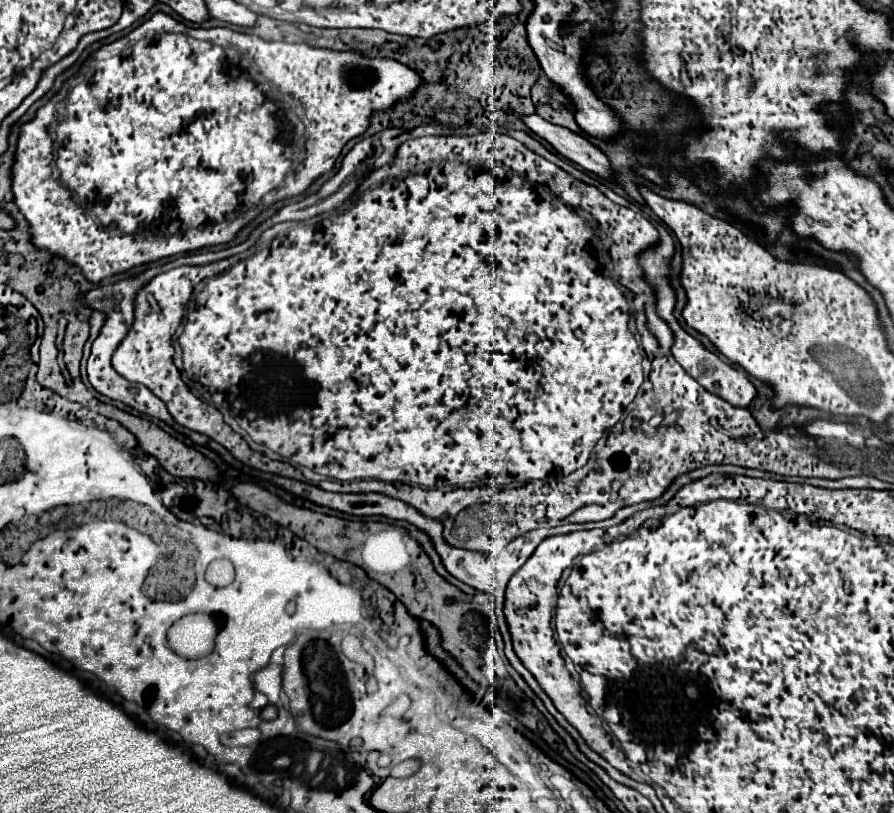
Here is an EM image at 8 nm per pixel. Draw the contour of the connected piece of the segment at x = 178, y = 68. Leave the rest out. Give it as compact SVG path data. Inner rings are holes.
M155 13L155 15L153 15L153 17L151 17L151 19L149 19L149 21L145 21L145 23L143 23L143 25L141 25L141 27L137 27L137 28L135 28L135 29L134 29L134 30L132 30L132 31L131 31L131 32L130 32L130 33L129 33L129 34L128 34L128 35L126 35L126 36L124 36L124 37L122 37L122 38L120 38L120 39L118 39L118 40L116 40L116 41L114 41L114 42L112 42L112 43L110 43L110 44L106 44L106 45L104 45L104 47L101 47L101 48L100 48L100 49L99 49L99 51L97 51L97 52L96 52L96 53L94 53L94 54L93 54L93 57L91 57L91 59L89 59L89 61L87 61L87 63L82 63L82 64L83 64L83 67L81 67L81 71L80 71L80 72L79 72L79 73L78 73L78 74L77 74L77 75L75 75L75 76L74 76L74 77L72 77L72 78L71 78L71 79L70 79L70 80L68 80L68 81L67 81L67 82L66 82L66 83L65 83L65 84L64 84L64 86L63 86L63 88L62 88L62 89L61 89L61 90L60 90L60 91L59 91L59 93L57 93L57 94L56 94L56 95L55 95L55 96L53 96L53 97L52 97L52 98L51 98L51 99L50 99L50 100L49 100L49 101L48 101L48 103L47 103L47 104L46 104L46 105L44 105L44 106L42 106L42 107L41 107L41 108L39 108L39 109L38 109L38 111L37 111L37 113L36 113L36 116L35 116L35 117L34 117L34 119L33 119L33 121L29 121L29 123L27 123L27 125L23 125L23 127L21 127L21 137L19 137L19 145L17 145L17 159L15 159L15 165L13 165L13 195L15 195L15 203L17 203L17 207L19 207L19 209L21 209L21 213L23 213L23 215L25 215L25 217L27 217L27 221L29 221L29 223L31 223L31 229L33 229L33 243L35 243L35 245L37 245L37 247L41 247L41 249L47 249L47 251L51 251L51 253L53 253L53 255L59 255L59 257L63 257L63 259L67 259L67 261L69 261L69 263L77 263L77 267L81 267L81 269L83 269L83 273L85 273L85 277L87 277L87 279L89 279L89 281L93 281L93 283L99 283L99 281L101 281L101 279L105 279L105 277L109 277L109 275L115 275L115 273L121 273L121 271L127 271L127 269L131 269L131 267L137 267L137 265L143 265L143 263L151 263L151 261L159 261L159 259L165 259L165 257L171 257L171 255L177 255L177 253L187 253L187 251L195 251L195 249L201 249L201 247L213 247L213 245L221 245L221 243L227 243L227 241L231 241L231 239L233 239L233 237L235 237L235 235L237 235L237 233L239 233L239 231L241 231L241 227L245 227L245 225L247 225L247 223L249 223L249 221L251 221L251 219L255 219L255 217L257 217L257 215L259 215L259 213L261 213L261 211L265 211L265 209L267 209L267 207L269 207L269 205L271 205L271 203L275 203L275 201L279 201L279 199L281 199L281 197L289 197L289 195L291 195L291 197L293 197L293 195L299 195L299 193L303 193L303 191L305 191L305 189L307 189L307 187L309 187L309 185L311 185L311 181L315 181L315 179L317 179L317 177L319 177L319 175L323 175L323 173L327 173L327 171L331 171L331 169L333 169L333 165L335 165L335 159L337 159L337 157L339 157L339 153L341 153L341 149L343 149L343 145L345 145L345 143L347 143L347 141L349 141L349 139L353 139L353 137L357 137L357 135L361 135L361 133L363 133L363 131L365 131L365 129L367 129L367 127L369 127L369 115L371 115L371 113L373 113L373 111L377 111L377 109L389 109L389 107L393 107L393 105L395 105L395 103L397 103L397 101L403 101L403 99L409 99L409 97L411 97L411 91L415 91L415 89L417 89L417 87L419 87L419 85L421 85L421 77L419 77L419 75L417 75L417 73L415 73L415 71L413 71L413 69L409 69L409 67L405 67L405 65L401 65L401 63L399 63L399 61L393 61L393 59L381 59L381 57L379 57L379 59L369 59L369 57L363 57L363 55L361 55L361 53L351 53L351 51L345 51L345 53L339 53L339 51L329 51L329 49L315 49L315 47L309 47L309 45L305 45L305 43L283 43L283 41L263 41L263 39L259 39L259 37L255 37L255 35L241 35L241 33L235 33L235 31L231 31L231 29L221 29L221 27L219 27L219 29L193 29L193 27L187 27L187 25L183 25L183 23L177 23L177 21L175 21L175 19L171 19L171 17L169 17L169 15L165 15L165 13ZM66 93L67 93L67 111L65 111L65 117L63 117L63 121L61 121L61 116L60 116L60 115L59 115L59 114L58 114L58 112L57 112L57 110L56 110L56 99L60 99L60 98L61 98L61 99L62 99L62 100L63 100L63 98L64 98L64 96L65 96L65 94L66 94ZM287 95L291 95L291 99L293 99L293 101L297 101L297 103L299 103L299 105L301 105L301 107L303 107L303 115L305 115L305 119L307 119L307 121L311 121L311 125L313 125L313 131L311 131L311 129L309 129L309 131L307 131L307 125L305 125L305 133L307 133L307 135L305 135L305 147L303 147L303 149L299 149L299 147L295 147L295 145L293 145L293 143L287 143L287 141L285 141L285 131L289 131L289 127L287 127L287 125L285 125L285 121L287 121L287 117L285 117L285 113L287 113L287 111L283 111L283 109L285 109L285 105L291 105L291 101L287 101L287 99L289 99L289 97L287 97ZM56 123L57 123L57 129L55 129L55 131L57 131L57 141L55 141L55 143L54 143L54 142L53 142L53 140L52 140L52 139L51 139L51 138L50 138L50 137L48 137L48 128L49 128L49 127L50 127L50 126L52 126L52 125L54 125L54 124L56 124ZM289 147L293 147L293 153L291 153L291 155L289 155L289 153L287 153L287 149L289 149ZM287 179L289 179L289 187L283 187L283 183L285 183L285 181L287 181Z

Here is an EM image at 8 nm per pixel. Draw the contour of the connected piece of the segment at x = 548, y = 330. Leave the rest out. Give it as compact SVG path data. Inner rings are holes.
M497 131L477 133L469 137L435 135L435 137L409 139L399 145L395 159L389 165L371 171L365 177L365 181L359 183L359 187L351 193L347 203L351 205L345 209L339 211L335 209L331 213L317 215L309 221L273 225L257 239L257 243L251 249L233 255L229 259L215 261L209 265L183 265L167 273L155 275L147 285L143 285L137 291L135 319L129 333L125 335L125 339L119 343L119 347L111 357L113 369L127 381L141 383L147 389L151 389L167 405L171 417L179 425L203 433L213 441L221 443L241 463L265 473L275 473L297 481L303 481L303 475L295 467L309 467L319 475L341 481L341 483L319 481L317 487L325 491L383 493L387 497L411 503L421 515L441 521L445 541L457 549L481 551L487 555L487 559L493 559L493 555L505 547L505 539L501 539L501 531L513 531L513 527L519 527L525 533L525 521L517 521L517 517L531 521L533 513L529 511L529 507L539 509L541 523L543 523L541 527L559 525L559 521L563 521L567 515L571 515L573 511L585 505L583 491L587 489L583 481L579 485L577 483L571 485L571 479L547 479L547 477L549 475L565 477L575 469L583 467L589 461L589 455L597 445L597 441L617 425L625 407L635 399L643 383L643 367L641 367L643 355L639 351L635 335L629 329L640 335L641 346L651 362L659 352L659 343L646 325L645 303L633 301L633 315L629 301L623 293L623 285L629 287L629 295L635 295L635 289L641 287L653 291L653 287L643 279L643 273L639 271L639 253L659 243L657 229L643 215L627 207L615 205L597 187L573 179L567 171L539 157L517 139ZM183 309L187 309L187 315L183 323L183 333L179 337L179 345L183 349L183 367L187 377L193 383L201 383L201 387L207 389L211 397L209 401L219 409L227 409L229 415L239 423L239 427L251 437L253 443L265 445L273 453L287 459L291 465L281 461L271 461L267 455L253 451L223 421L223 415L213 405L202 403L181 381L181 375L171 359L173 357L171 335L181 325ZM511 483L519 483L519 485L527 483L525 487L501 491L501 493L509 491L509 499L517 501L515 505L519 507L515 507L513 503L511 505L509 503L457 503L457 499L453 499L453 495L465 495L465 491L469 491L465 487L475 487L475 485L503 487Z

